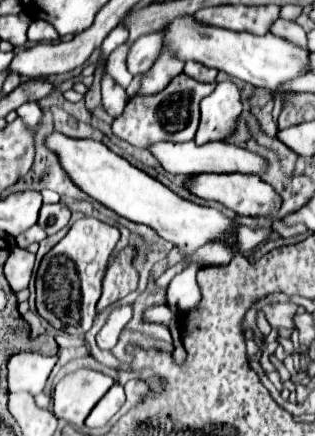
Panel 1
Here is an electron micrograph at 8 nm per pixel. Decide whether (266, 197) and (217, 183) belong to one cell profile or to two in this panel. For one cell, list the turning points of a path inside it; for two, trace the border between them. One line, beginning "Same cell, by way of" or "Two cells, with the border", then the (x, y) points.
Same cell, by way of (241, 192)

